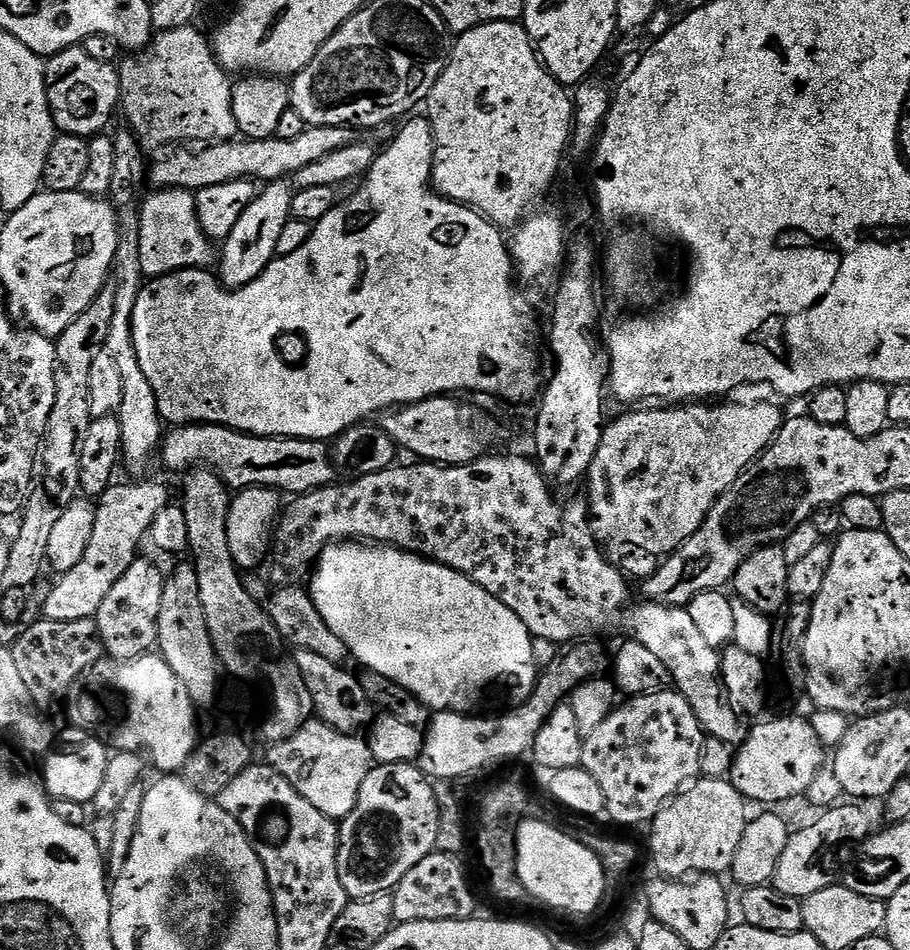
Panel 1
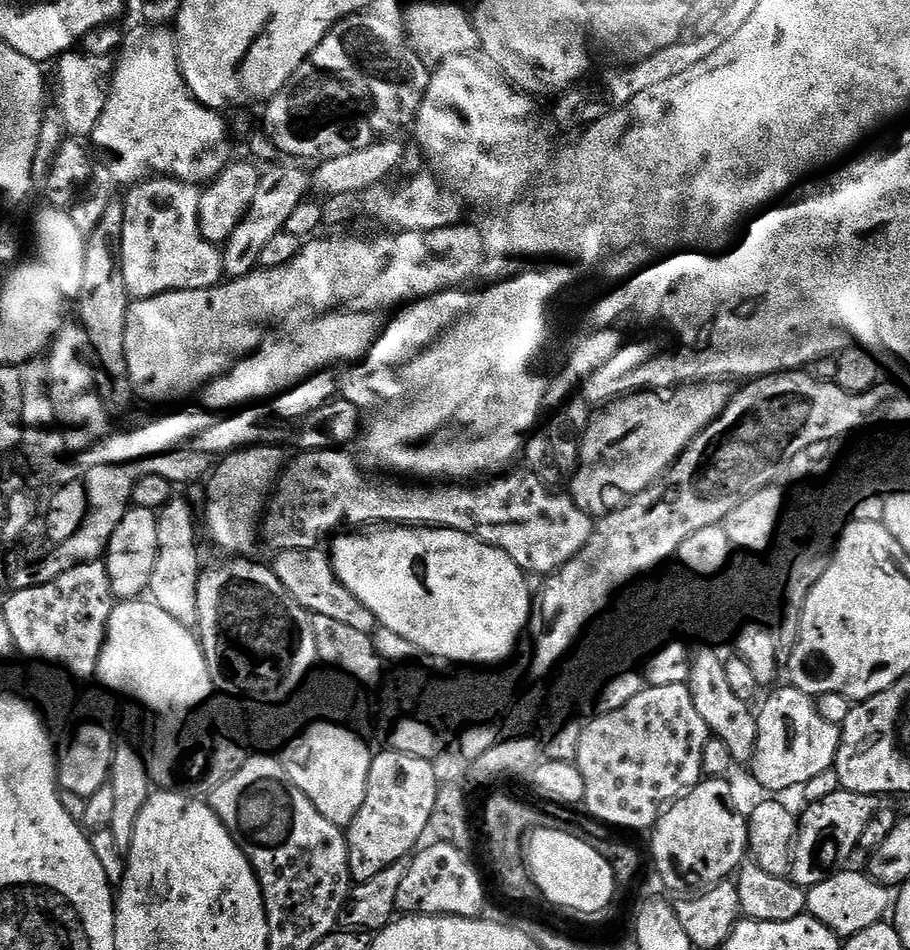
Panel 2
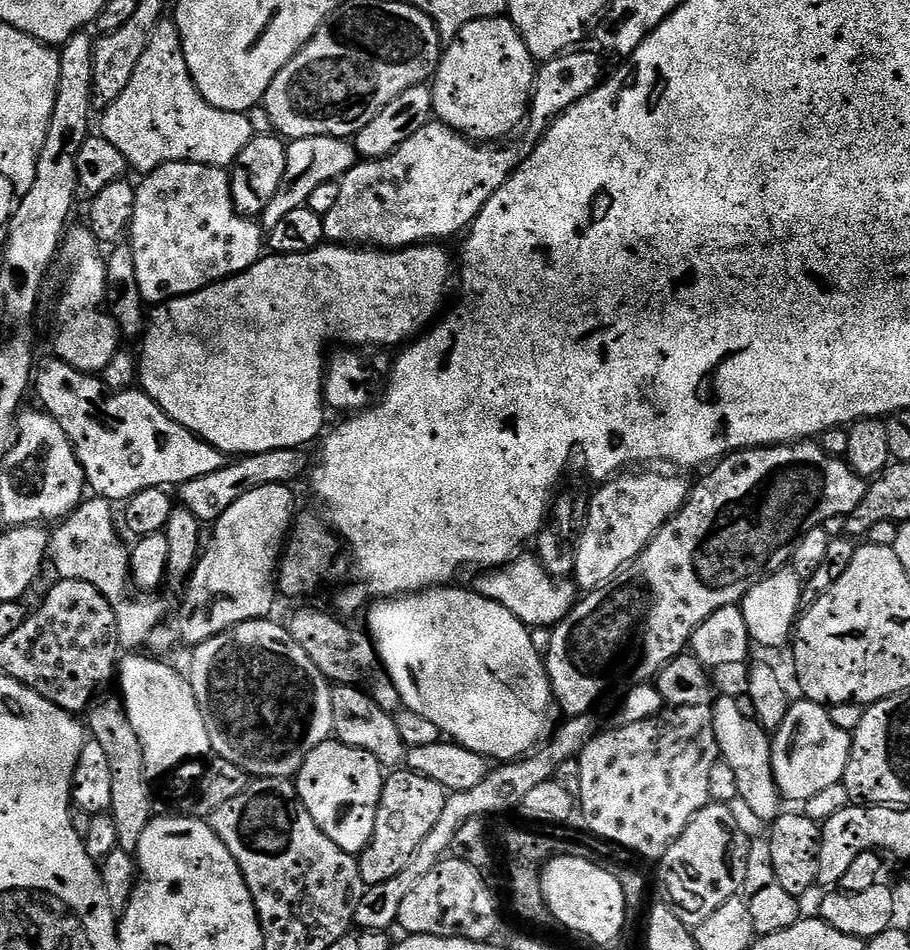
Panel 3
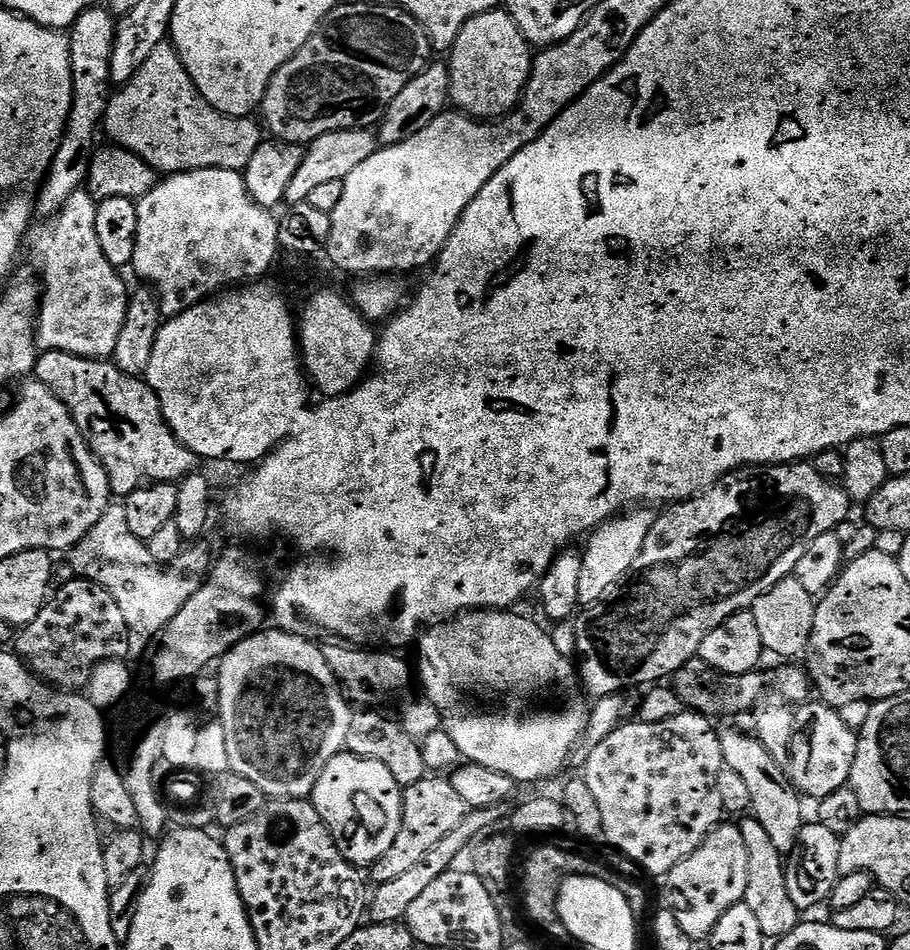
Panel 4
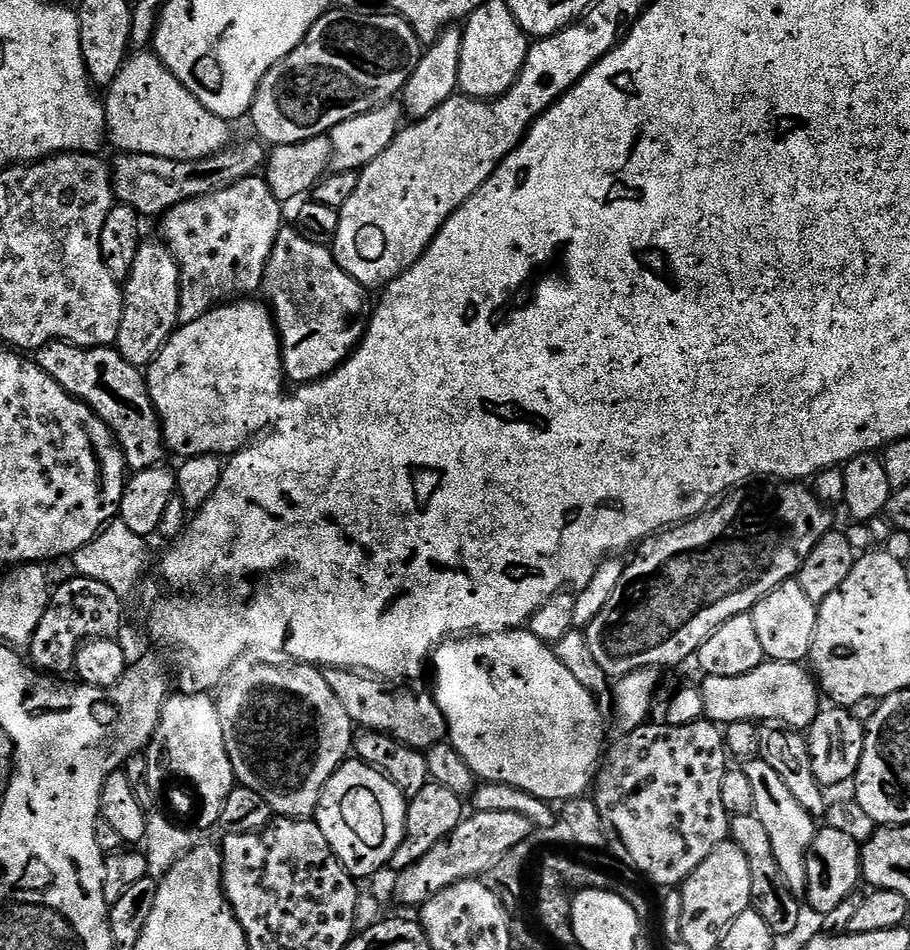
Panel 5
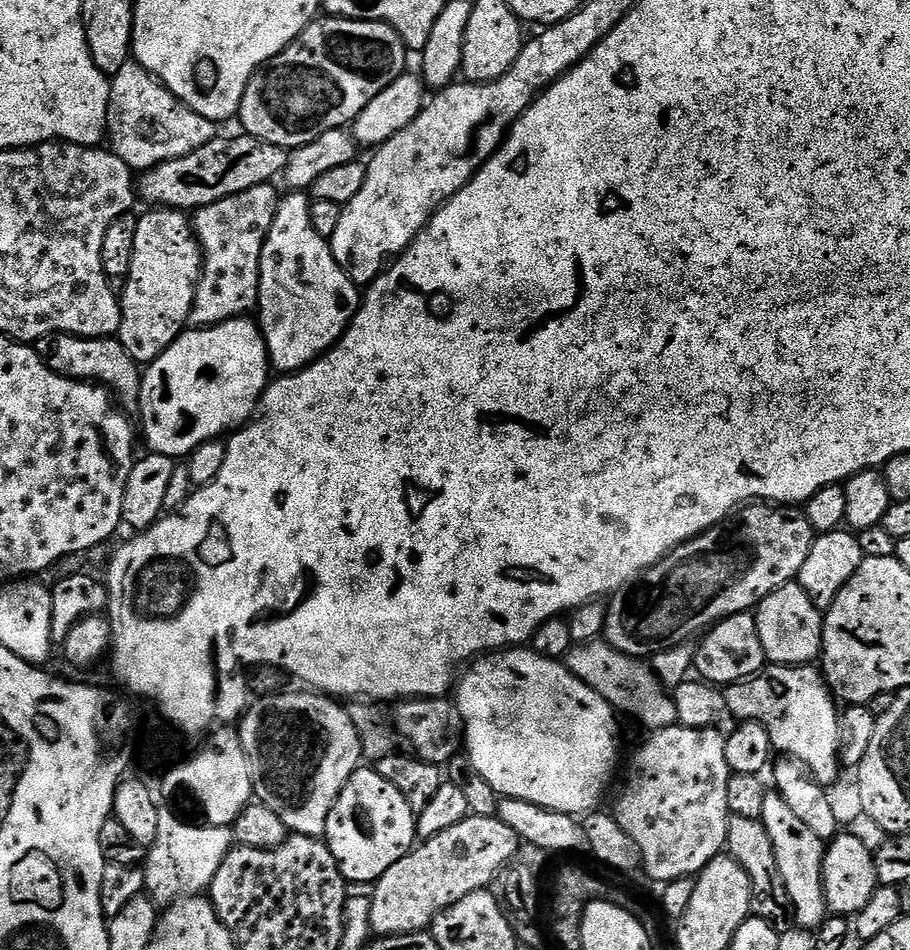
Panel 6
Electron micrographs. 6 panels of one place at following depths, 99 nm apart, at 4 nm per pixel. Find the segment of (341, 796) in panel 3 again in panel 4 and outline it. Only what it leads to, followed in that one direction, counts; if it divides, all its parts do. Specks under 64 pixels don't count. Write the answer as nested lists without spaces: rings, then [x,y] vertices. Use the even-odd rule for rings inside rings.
[[[347,750],[339,752],[320,769],[310,799],[322,822],[330,830],[338,850],[351,864],[371,866],[378,862],[378,858],[382,858],[382,854],[386,854],[394,835],[394,813],[400,806],[402,787],[382,762],[370,757],[356,756]]]

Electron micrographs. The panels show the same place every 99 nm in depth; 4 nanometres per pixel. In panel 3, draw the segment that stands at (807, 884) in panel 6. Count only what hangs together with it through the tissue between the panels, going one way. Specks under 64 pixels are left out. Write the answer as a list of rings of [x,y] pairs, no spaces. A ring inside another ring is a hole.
[[[724,696],[711,705],[714,734],[718,738],[720,756],[723,763],[734,770],[738,778],[738,797],[760,820],[775,821],[781,815],[782,797],[772,769],[772,742],[769,733],[747,711],[740,709],[740,704],[732,696]]]

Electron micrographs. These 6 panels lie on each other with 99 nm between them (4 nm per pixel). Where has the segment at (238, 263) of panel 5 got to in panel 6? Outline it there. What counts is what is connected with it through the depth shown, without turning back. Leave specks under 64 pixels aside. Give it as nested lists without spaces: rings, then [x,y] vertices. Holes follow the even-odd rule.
[[[259,184],[250,190],[242,190],[233,196],[222,198],[218,202],[210,202],[210,206],[197,208],[194,212],[196,239],[200,241],[200,250],[204,253],[204,270],[196,287],[196,297],[192,303],[188,324],[192,328],[210,328],[213,324],[221,324],[227,320],[238,320],[249,315],[248,312],[260,303],[260,259],[262,246],[268,237],[270,226],[274,222],[274,214],[282,199],[276,193],[277,185]]]

